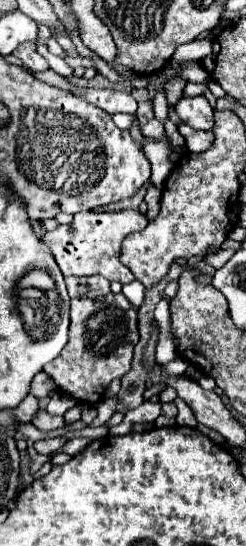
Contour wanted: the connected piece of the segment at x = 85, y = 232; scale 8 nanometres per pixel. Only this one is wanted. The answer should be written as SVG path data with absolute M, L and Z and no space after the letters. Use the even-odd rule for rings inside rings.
M124 209L124 211L84 211L76 213L72 223L58 225L54 231L48 231L42 239L46 243L62 271L64 277L88 277L88 275L102 275L108 281L130 283L134 281L134 273L124 267L118 259L120 245L126 235L132 231L142 231L148 225L148 219L138 209Z

